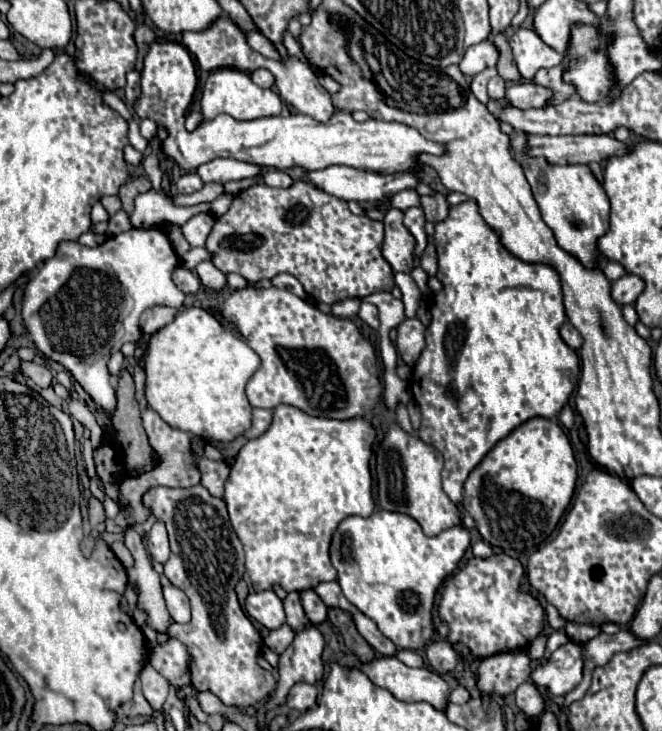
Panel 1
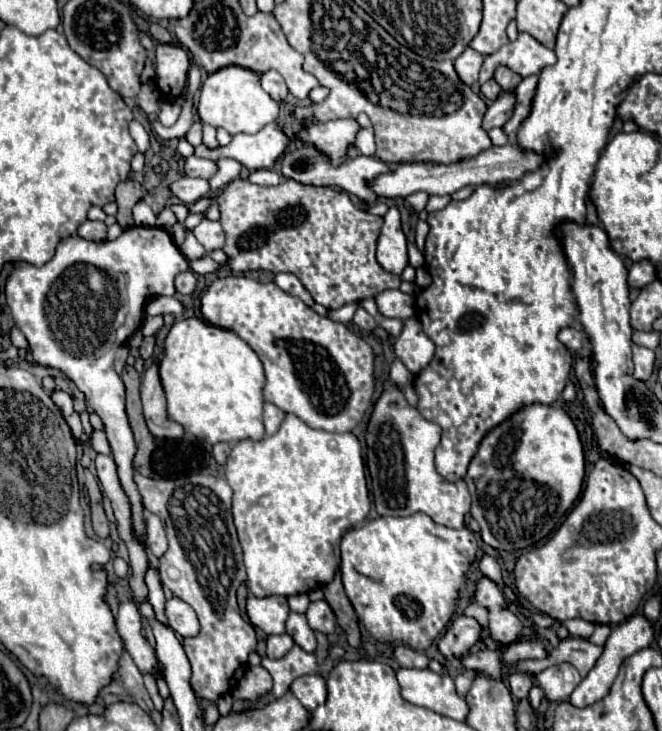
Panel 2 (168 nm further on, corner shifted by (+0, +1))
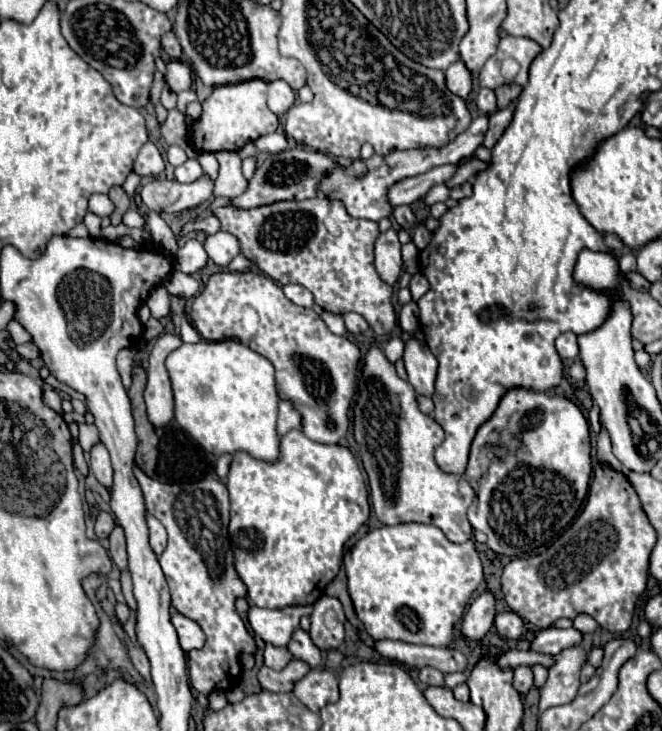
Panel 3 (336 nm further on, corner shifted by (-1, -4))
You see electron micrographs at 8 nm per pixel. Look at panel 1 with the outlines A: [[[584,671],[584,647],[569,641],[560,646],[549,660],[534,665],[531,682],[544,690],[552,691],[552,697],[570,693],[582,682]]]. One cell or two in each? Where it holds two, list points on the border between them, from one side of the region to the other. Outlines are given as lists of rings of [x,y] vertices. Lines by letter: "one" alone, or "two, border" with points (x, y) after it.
A: one

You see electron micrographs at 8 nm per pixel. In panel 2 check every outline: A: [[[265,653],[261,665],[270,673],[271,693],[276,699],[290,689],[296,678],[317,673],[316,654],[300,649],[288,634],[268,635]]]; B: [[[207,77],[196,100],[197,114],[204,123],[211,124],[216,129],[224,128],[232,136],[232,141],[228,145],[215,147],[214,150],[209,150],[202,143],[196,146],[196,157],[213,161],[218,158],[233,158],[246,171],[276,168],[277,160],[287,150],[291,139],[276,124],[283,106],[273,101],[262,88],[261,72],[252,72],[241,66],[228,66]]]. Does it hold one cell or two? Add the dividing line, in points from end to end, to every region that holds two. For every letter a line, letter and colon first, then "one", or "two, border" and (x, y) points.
A: two, border (295, 645), (282, 657), (266, 657)
B: two, border (275, 123), (266, 124), (254, 133), (240, 132), (232, 137)

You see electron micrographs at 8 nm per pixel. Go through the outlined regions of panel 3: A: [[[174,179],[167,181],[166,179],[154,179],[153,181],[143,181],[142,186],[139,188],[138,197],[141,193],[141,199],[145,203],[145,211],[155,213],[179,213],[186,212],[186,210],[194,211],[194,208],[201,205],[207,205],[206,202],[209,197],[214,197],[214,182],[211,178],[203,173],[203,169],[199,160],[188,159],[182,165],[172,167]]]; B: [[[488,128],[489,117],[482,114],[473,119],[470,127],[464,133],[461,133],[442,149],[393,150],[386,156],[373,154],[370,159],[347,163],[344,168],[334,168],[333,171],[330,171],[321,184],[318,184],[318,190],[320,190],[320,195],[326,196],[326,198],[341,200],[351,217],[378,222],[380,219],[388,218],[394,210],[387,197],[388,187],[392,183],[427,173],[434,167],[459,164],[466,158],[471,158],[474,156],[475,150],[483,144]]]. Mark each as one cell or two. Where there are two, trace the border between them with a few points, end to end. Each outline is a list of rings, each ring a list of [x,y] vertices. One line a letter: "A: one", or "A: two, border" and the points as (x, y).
A: two, border (203, 173), (199, 178), (191, 182), (175, 180)
B: one

